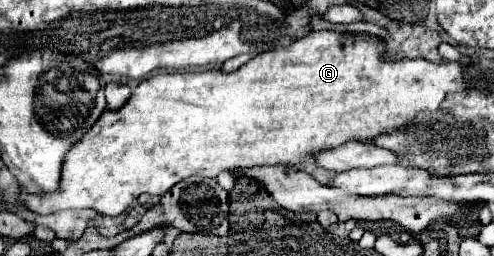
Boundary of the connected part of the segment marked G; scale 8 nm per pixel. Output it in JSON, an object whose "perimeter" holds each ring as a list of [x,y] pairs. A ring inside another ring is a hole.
{"perimeter":[[[312,31],[310,35],[296,39],[294,43],[290,43],[288,47],[274,47],[272,51],[260,53],[256,55],[252,61],[248,61],[246,65],[242,65],[240,69],[232,71],[232,73],[224,73],[220,69],[214,67],[206,67],[206,69],[184,69],[184,71],[166,71],[166,73],[152,73],[150,77],[142,79],[140,85],[132,91],[130,101],[126,101],[126,105],[120,111],[112,111],[106,109],[100,119],[90,127],[90,131],[84,133],[84,137],[70,149],[70,153],[66,153],[64,161],[62,161],[62,173],[60,173],[60,183],[56,193],[44,193],[44,195],[32,195],[28,193],[24,187],[20,187],[18,193],[18,201],[24,209],[38,213],[38,215],[50,215],[56,211],[64,211],[64,209],[94,209],[98,215],[108,215],[108,217],[116,217],[120,213],[124,213],[130,203],[134,199],[138,199],[142,193],[150,193],[150,195],[164,195],[168,189],[172,189],[178,181],[192,177],[192,175],[200,175],[200,177],[216,177],[222,171],[230,171],[230,169],[244,169],[244,167],[258,167],[258,165],[296,165],[300,159],[310,157],[314,151],[320,149],[332,149],[338,147],[346,141],[370,141],[382,133],[394,133],[404,129],[408,123],[416,121],[420,115],[424,113],[436,113],[440,103],[444,101],[444,97],[448,93],[456,93],[456,91],[466,91],[466,89],[474,89],[476,85],[464,79],[462,73],[462,65],[460,63],[430,63],[426,59],[396,59],[396,61],[384,61],[384,43],[374,39],[372,35],[358,35],[358,37],[346,37],[344,33],[338,31]]]}

